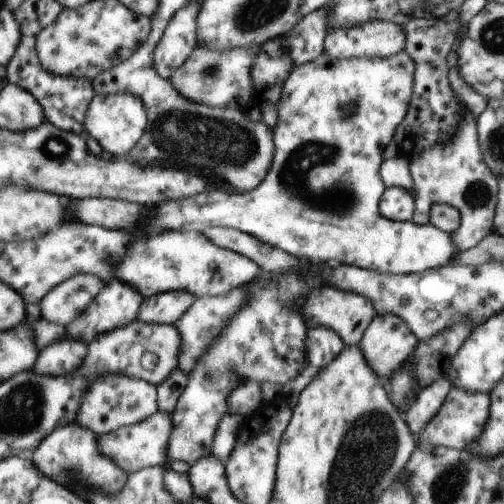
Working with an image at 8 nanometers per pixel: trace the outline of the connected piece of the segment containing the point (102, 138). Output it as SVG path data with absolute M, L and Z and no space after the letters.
M95 93L85 114L85 134L90 134L104 152L112 157L124 156L142 138L148 124L147 112L139 97L130 93L116 93L113 95L99 95Z

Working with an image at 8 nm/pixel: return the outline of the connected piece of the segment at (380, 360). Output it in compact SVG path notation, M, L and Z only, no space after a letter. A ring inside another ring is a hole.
M378 315L362 335L358 346L368 366L381 378L390 379L406 365L417 345L408 326L394 315Z

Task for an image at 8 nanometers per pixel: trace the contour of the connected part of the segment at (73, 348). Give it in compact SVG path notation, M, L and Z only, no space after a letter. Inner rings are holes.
M62 339L39 352L32 370L39 375L68 376L83 366L87 351L88 346L80 341Z

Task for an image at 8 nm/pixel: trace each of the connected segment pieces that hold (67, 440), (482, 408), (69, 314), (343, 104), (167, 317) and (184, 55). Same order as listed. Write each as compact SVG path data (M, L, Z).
M68 426L54 430L44 444L40 444L40 452L32 455L32 464L44 472L44 476L56 480L72 488L74 492L82 492L84 488L92 488L106 495L115 495L127 484L130 475L124 472L111 458L105 457L96 450L96 433L81 426Z
M452 387L436 416L432 418L421 433L416 435L417 448L436 448L438 445L456 450L470 448L485 429L489 419L490 405L491 396L488 393L468 392L464 389Z
M94 275L73 276L39 302L41 318L67 326L87 310L105 286L106 282Z
M404 50L398 54L378 58L378 57L352 57L345 59L337 59L336 57L327 55L326 53L319 54L314 60L309 60L307 63L298 65L292 69L288 78L284 81L281 97L278 102L280 110L278 110L278 126L274 132L275 155L270 170L256 188L256 192L226 192L226 190L212 190L212 192L204 192L200 196L194 196L192 200L176 200L176 202L166 202L166 204L154 204L156 210L156 218L150 218L148 224L144 224L144 236L146 234L156 234L160 230L184 230L192 228L192 231L204 232L210 226L230 226L230 228L238 228L246 234L256 236L258 240L264 240L266 244L278 246L284 252L289 252L291 255L314 260L314 262L324 262L334 265L352 265L363 269L376 270L378 272L390 272L390 274L410 274L412 272L424 272L436 266L448 266L454 256L460 252L459 248L452 240L452 235L449 232L440 230L432 224L419 225L412 221L391 221L383 217L379 211L379 202L382 193L386 190L384 182L382 182L380 167L384 161L384 149L394 138L396 129L406 116L410 99L413 97L413 74L414 61L407 55Z
M170 291L144 300L136 318L145 323L174 325L197 298L186 291Z
M191 3L176 13L160 39L154 54L156 72L169 79L173 72L188 60L196 40L196 16L201 4Z

